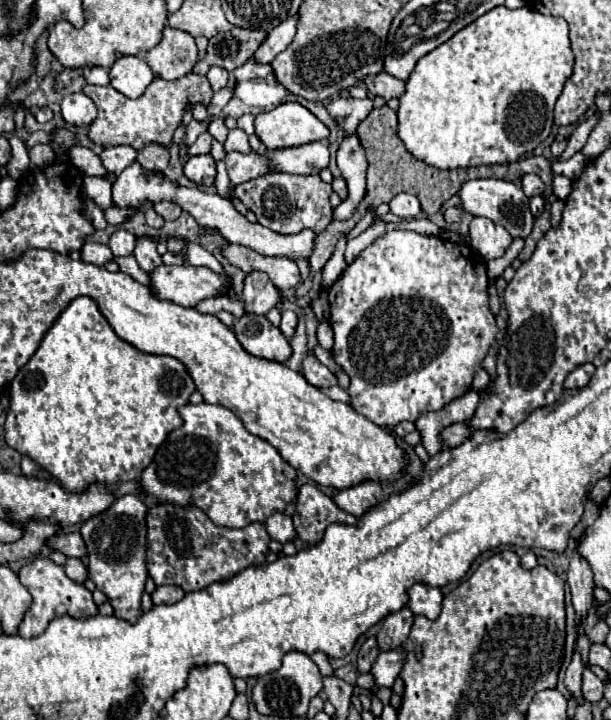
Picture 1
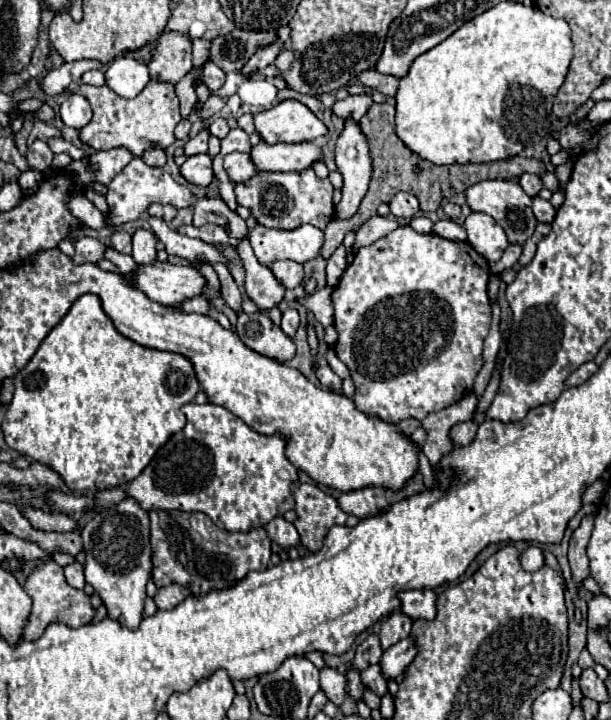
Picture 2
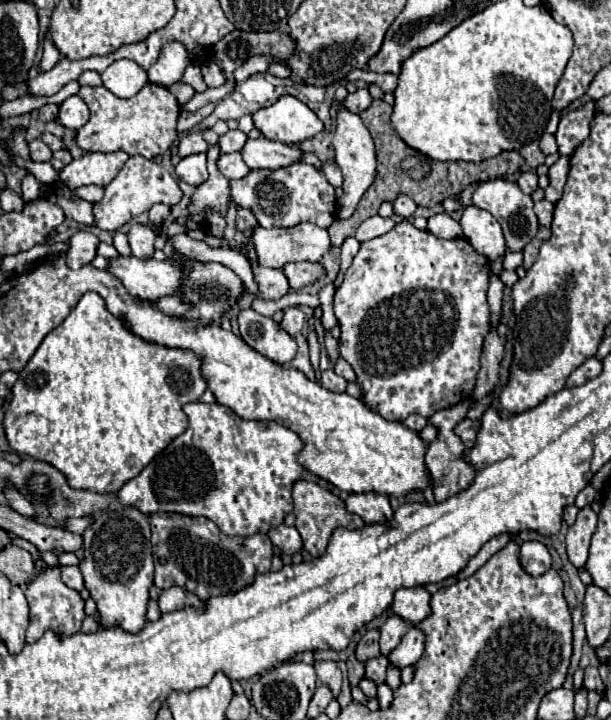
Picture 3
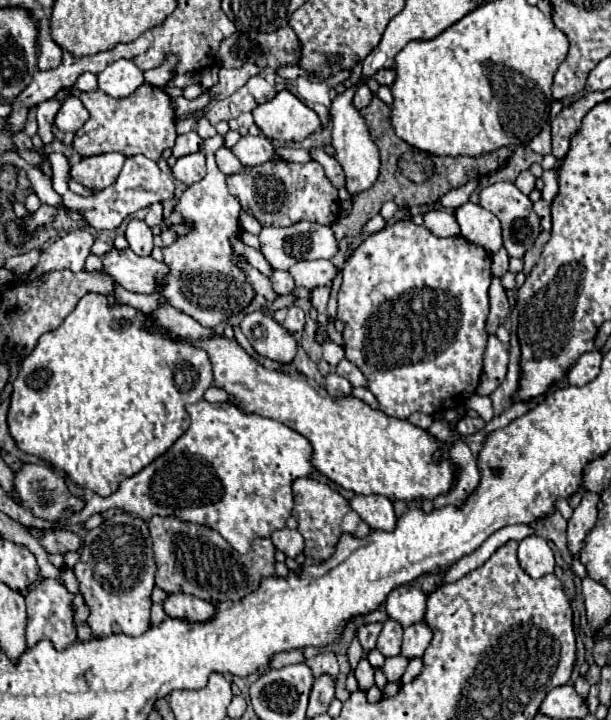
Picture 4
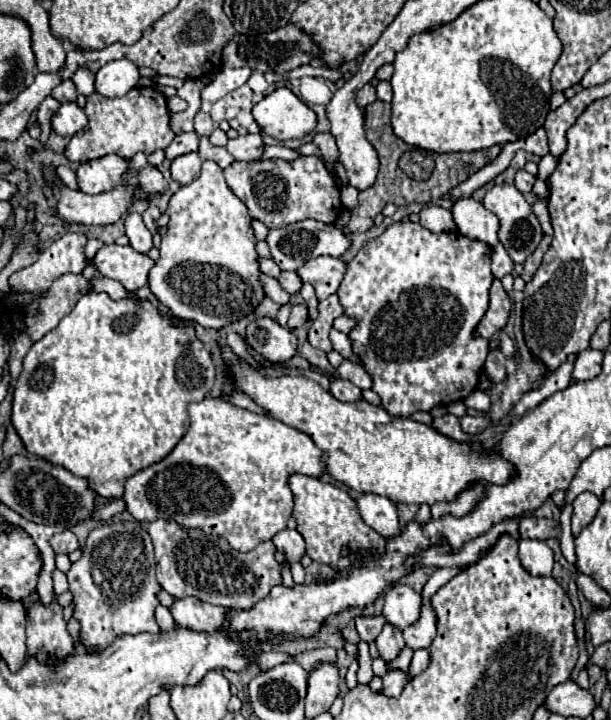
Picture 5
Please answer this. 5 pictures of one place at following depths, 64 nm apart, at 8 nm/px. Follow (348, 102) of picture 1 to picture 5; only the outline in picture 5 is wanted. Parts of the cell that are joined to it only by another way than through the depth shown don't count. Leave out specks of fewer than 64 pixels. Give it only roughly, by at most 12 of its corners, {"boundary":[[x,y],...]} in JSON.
{"boundary":[[372,84],[360,88],[356,102],[366,108],[376,100],[376,88]]}

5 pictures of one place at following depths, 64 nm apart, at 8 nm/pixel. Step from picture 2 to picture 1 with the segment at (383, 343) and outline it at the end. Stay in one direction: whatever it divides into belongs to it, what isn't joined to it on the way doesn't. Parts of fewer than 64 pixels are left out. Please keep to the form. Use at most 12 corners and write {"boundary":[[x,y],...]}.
{"boundary":[[392,230],[328,290],[334,360],[378,426],[472,388],[484,258]]}

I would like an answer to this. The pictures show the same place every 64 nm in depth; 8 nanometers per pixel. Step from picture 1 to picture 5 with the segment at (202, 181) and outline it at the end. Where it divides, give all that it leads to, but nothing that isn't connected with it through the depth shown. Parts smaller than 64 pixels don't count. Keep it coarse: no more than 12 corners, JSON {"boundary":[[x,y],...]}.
{"boundary":[[196,152],[172,160],[170,176],[178,184],[190,184],[202,166]]}

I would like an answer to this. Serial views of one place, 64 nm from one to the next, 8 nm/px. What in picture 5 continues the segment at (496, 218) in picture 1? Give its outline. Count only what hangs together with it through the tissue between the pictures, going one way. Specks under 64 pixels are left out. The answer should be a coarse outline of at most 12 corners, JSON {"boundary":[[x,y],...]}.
{"boundary":[[496,184],[482,204],[500,220],[512,262],[542,240],[532,206],[512,184]]}

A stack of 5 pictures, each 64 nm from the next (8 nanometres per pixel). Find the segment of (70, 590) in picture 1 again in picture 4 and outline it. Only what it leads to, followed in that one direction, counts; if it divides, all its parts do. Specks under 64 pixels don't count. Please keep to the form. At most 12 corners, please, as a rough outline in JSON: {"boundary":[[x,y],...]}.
{"boundary":[[52,578],[26,596],[28,646],[76,642],[72,594]]}

